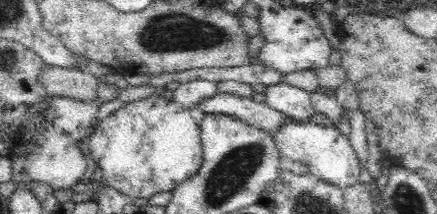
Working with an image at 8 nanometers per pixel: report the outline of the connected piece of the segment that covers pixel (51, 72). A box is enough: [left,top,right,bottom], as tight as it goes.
[40,66,99,102]

